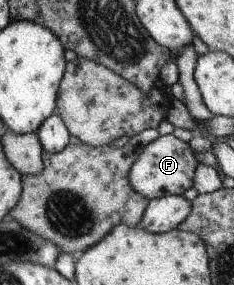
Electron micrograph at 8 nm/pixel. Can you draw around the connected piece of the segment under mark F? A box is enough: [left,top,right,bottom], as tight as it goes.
[127,135,199,200]

